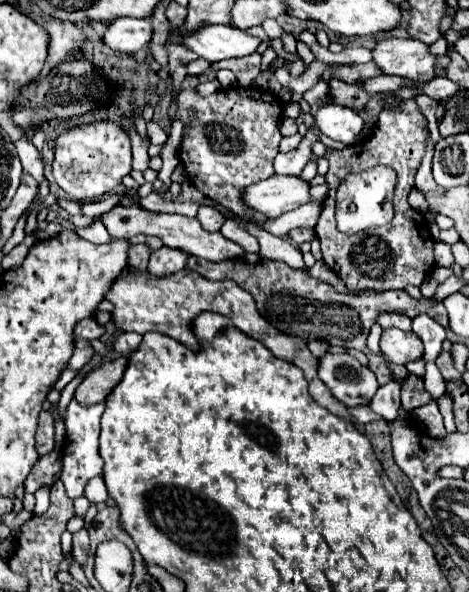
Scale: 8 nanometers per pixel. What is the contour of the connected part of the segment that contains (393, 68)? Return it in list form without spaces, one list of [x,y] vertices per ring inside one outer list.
[[[384,38],[372,50],[372,62],[386,76],[402,76],[418,82],[434,78],[434,66],[448,66],[448,56],[434,58],[426,44],[412,38]]]

